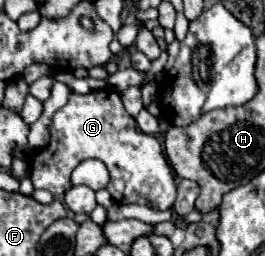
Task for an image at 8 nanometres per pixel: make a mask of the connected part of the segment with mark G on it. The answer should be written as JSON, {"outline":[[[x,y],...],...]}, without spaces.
{"outline":[[[114,88],[90,94],[70,92],[66,106],[52,116],[48,146],[32,162],[30,178],[34,188],[44,188],[54,196],[64,194],[70,188],[72,170],[88,158],[102,160],[110,170],[108,192],[118,204],[148,204],[158,210],[172,208],[178,188],[162,144],[138,130],[136,120],[124,110],[120,94]]]}

